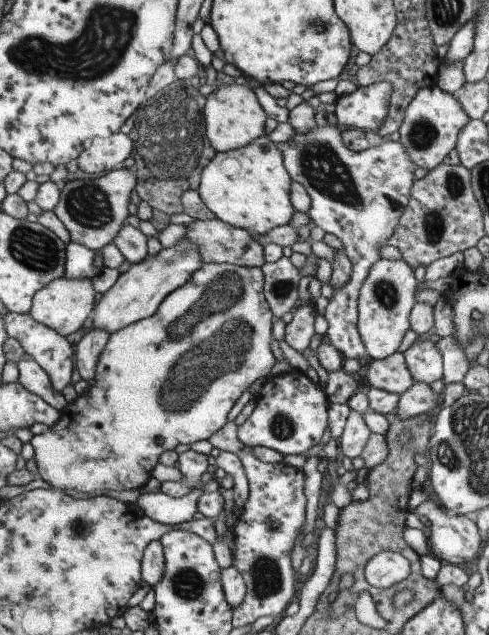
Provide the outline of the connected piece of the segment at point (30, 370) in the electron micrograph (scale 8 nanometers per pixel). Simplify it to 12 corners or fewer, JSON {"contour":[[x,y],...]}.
{"contour":[[34,360],[17,362],[18,382],[56,410],[67,405]]}

